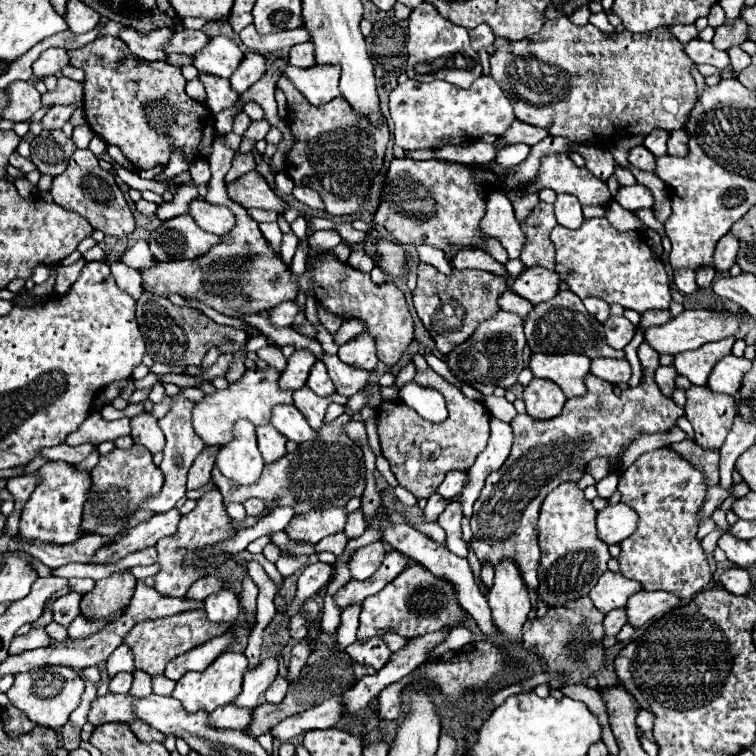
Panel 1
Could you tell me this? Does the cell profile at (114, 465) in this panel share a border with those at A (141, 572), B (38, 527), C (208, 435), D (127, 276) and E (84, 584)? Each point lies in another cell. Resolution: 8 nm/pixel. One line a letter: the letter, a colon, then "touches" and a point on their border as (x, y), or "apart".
A: apart
B: touches (84, 503)
C: apart
D: apart
E: apart

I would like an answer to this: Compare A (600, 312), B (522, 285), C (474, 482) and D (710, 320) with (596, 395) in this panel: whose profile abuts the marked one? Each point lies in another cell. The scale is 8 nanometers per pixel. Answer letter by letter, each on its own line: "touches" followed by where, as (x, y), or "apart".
A: apart
B: apart
C: touches (495, 470)
D: touches (652, 347)

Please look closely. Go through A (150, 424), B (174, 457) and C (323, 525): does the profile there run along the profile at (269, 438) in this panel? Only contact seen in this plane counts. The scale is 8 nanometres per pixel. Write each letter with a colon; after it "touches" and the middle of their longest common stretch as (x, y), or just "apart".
A: apart
B: apart
C: apart

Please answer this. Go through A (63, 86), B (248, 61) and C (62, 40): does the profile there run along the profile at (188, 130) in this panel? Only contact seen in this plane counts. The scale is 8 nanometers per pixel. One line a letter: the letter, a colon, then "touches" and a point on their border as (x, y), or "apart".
A: touches (83, 94)
B: apart
C: touches (83, 46)

